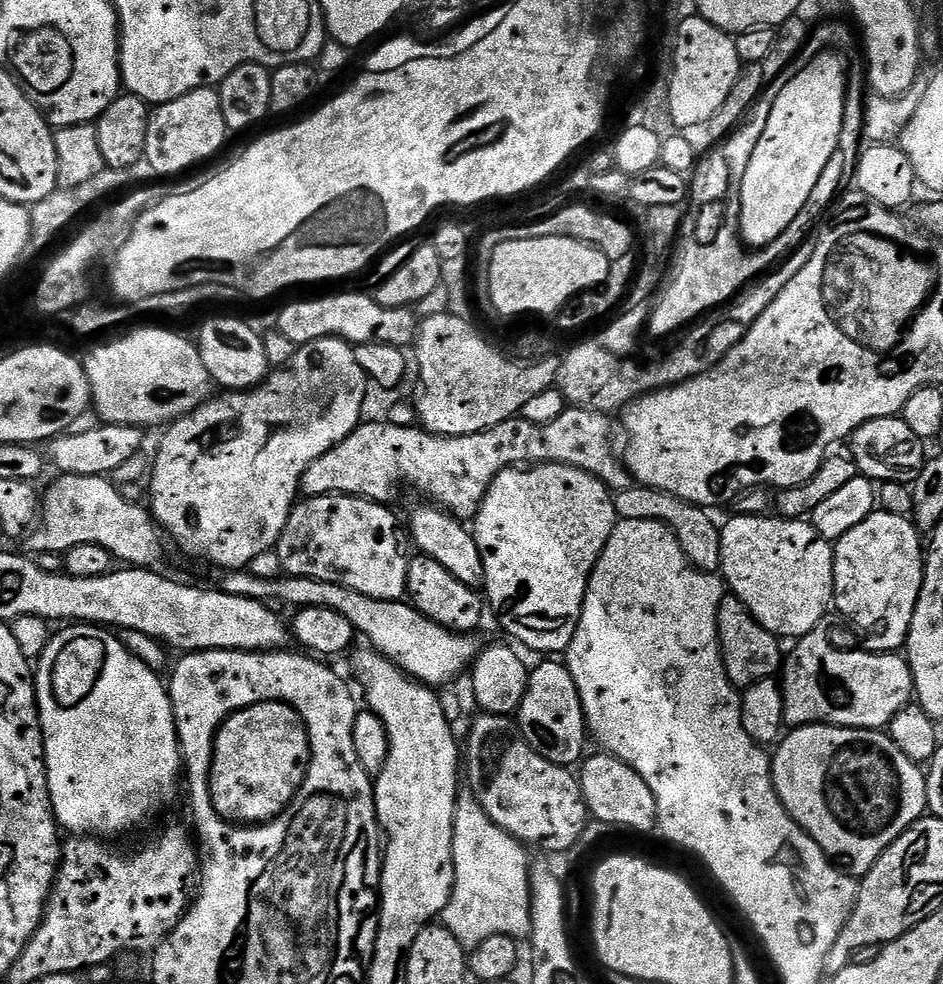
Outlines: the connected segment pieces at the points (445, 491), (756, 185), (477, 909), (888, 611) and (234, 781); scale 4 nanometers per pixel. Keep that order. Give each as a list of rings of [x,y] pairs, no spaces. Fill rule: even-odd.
[[[568,406],[558,418],[545,424],[535,424],[523,418],[513,418],[498,422],[498,426],[487,428],[465,436],[435,436],[423,426],[398,426],[361,423],[340,444],[334,445],[329,452],[322,454],[302,474],[300,491],[305,497],[310,496],[360,496],[364,500],[373,500],[376,504],[391,505],[392,499],[400,492],[403,484],[409,484],[416,492],[429,496],[433,505],[455,516],[461,522],[475,521],[480,503],[486,498],[489,486],[506,468],[517,466],[535,466],[537,464],[569,464],[586,470],[597,476],[613,493],[623,492],[633,487],[634,481],[628,473],[623,459],[612,449],[612,424],[600,412],[588,406]]]
[[[824,51],[813,58],[796,78],[791,79],[782,94],[778,95],[770,110],[766,130],[762,130],[762,139],[754,148],[745,176],[738,183],[738,201],[740,200],[740,222],[738,235],[745,245],[752,250],[763,250],[775,242],[780,235],[802,214],[802,206],[806,206],[814,186],[818,186],[818,178],[822,178],[822,170],[838,155],[840,135],[843,130],[844,103],[847,98],[848,73],[846,64],[836,57],[835,51]]]
[[[464,790],[457,795],[454,822],[452,823],[452,857],[454,858],[454,886],[452,897],[442,913],[443,927],[458,938],[460,945],[471,950],[486,942],[486,938],[510,936],[527,937],[532,930],[532,891],[530,890],[529,849],[502,826],[498,826],[482,810],[480,803],[472,797],[471,791]]]
[[[877,510],[868,515],[866,522],[858,522],[854,530],[846,530],[846,534],[842,534],[842,538],[835,541],[832,553],[834,608],[852,619],[853,626],[864,635],[863,647],[867,651],[895,653],[905,647],[910,622],[914,618],[914,606],[922,590],[926,544],[923,539],[920,541],[920,536],[921,529],[917,528],[908,516]]]
[[[255,703],[236,711],[215,738],[211,764],[211,802],[224,820],[263,823],[279,816],[304,784],[311,760],[308,729],[289,704]]]

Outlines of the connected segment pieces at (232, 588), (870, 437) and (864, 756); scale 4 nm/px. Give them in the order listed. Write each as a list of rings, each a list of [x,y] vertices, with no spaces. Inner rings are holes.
[[[232,570],[222,584],[226,594],[234,594],[238,598],[250,598],[261,602],[281,600],[284,604],[293,604],[293,609],[325,608],[334,610],[334,614],[342,614],[356,628],[361,637],[369,640],[371,647],[414,680],[429,686],[447,685],[455,676],[469,671],[470,665],[482,651],[479,635],[452,632],[443,628],[430,617],[422,615],[415,606],[399,600],[379,600],[366,594],[358,594],[358,590],[350,590],[350,586],[338,586],[338,582],[318,582],[314,578],[285,575],[283,578],[267,580],[255,576],[251,570]]]
[[[887,416],[866,422],[857,432],[852,433],[851,444],[855,471],[873,482],[911,485],[926,463],[925,441],[920,440],[918,434],[914,434],[914,430],[910,430],[910,426],[906,426],[900,416]]]
[[[802,724],[789,732],[779,741],[776,756],[774,752],[771,757],[778,798],[790,818],[818,842],[841,872],[862,878],[881,854],[925,815],[925,769],[906,758],[884,730]]]

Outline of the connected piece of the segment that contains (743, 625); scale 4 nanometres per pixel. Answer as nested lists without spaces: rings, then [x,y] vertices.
[[[725,594],[718,606],[718,622],[720,631],[720,657],[724,663],[730,682],[737,686],[747,686],[763,679],[773,678],[781,671],[782,652],[781,641],[766,626],[762,626],[742,606],[737,596]]]

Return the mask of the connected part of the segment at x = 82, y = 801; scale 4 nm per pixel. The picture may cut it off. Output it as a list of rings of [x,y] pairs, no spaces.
[[[76,622],[64,626],[60,633],[49,639],[44,653],[35,661],[34,679],[36,682],[36,707],[40,710],[40,729],[44,732],[44,765],[48,771],[48,789],[52,799],[52,812],[56,823],[65,833],[97,838],[116,838],[123,832],[132,832],[140,828],[151,816],[156,816],[176,796],[176,783],[182,780],[182,761],[180,743],[176,737],[174,710],[168,697],[165,681],[158,673],[146,666],[124,644],[119,635],[113,634],[107,627],[93,626],[87,622]]]

